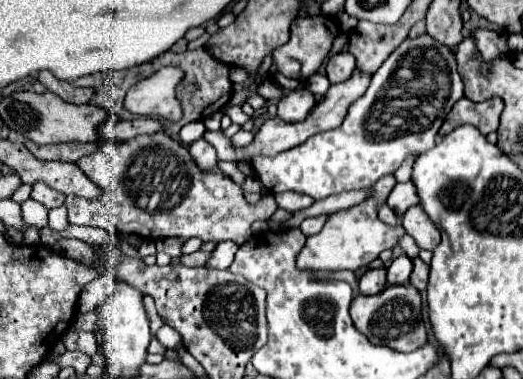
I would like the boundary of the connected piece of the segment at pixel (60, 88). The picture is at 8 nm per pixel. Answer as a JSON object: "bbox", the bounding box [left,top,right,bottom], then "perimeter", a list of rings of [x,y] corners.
{"bbox":[38,70,94,104],"perimeter":[[[42,70],[38,74],[38,80],[54,94],[58,94],[62,100],[70,102],[70,104],[86,104],[90,102],[94,90],[92,88],[76,88],[72,86],[70,82],[64,82],[64,80],[56,80],[56,76],[52,76],[52,72],[48,70]]]}

